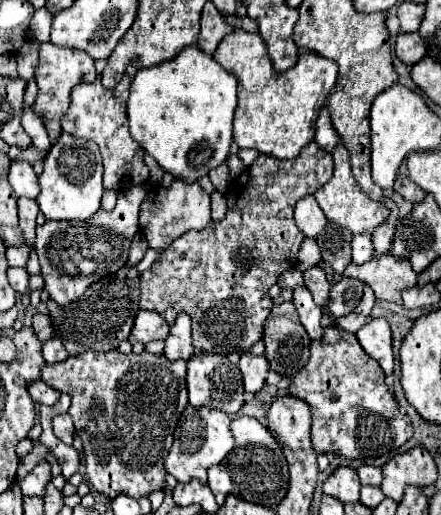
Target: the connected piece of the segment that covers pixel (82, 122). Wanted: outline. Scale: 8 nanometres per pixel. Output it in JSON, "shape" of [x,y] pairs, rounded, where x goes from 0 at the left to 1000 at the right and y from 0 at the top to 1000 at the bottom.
{"shape":[[[279,148],[261,175],[243,175],[229,163],[229,151],[211,163],[184,163],[161,179],[161,202],[147,225],[138,229],[143,256],[161,260],[179,272],[211,272],[234,307],[238,342],[234,342],[234,369],[283,369],[297,361],[324,361],[338,346],[338,326],[324,315],[324,287],[297,268],[288,249],[288,186],[293,186],[297,151]]]}

